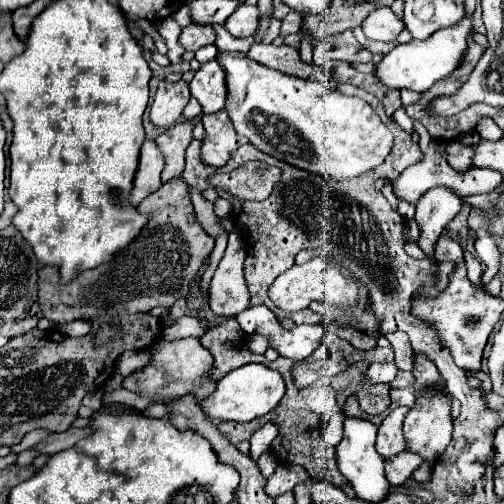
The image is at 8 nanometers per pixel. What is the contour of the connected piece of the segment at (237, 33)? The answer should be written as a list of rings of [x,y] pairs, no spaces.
[[[246,3],[240,5],[240,11],[232,15],[232,19],[226,19],[226,29],[232,37],[236,39],[246,39],[252,37],[258,29],[258,19],[256,19],[256,7],[250,7]]]

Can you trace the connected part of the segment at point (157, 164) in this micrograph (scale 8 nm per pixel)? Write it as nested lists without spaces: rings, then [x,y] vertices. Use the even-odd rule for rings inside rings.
[[[148,139],[140,151],[140,167],[132,189],[134,203],[140,203],[144,197],[154,193],[162,185],[162,171],[164,171],[164,155],[158,149],[156,141]]]

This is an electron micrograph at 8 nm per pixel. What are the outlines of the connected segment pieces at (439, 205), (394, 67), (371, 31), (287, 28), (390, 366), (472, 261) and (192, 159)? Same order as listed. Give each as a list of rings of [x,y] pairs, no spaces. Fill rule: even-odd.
[[[432,187],[426,191],[416,203],[414,221],[420,227],[418,245],[430,257],[434,251],[434,243],[446,225],[454,219],[454,215],[462,209],[462,197],[454,193],[450,187]]]
[[[468,19],[468,23],[458,23],[456,27],[440,29],[424,41],[412,39],[406,45],[396,45],[382,59],[382,63],[378,63],[376,75],[386,87],[392,87],[392,89],[404,89],[406,87],[406,89],[418,91],[418,93],[428,91],[434,83],[450,77],[458,69],[458,65],[462,63],[464,53],[468,49],[466,37],[470,31],[472,31],[472,19]]]
[[[380,7],[364,19],[362,29],[364,35],[374,41],[396,41],[396,37],[406,29],[406,25],[400,17],[396,17],[390,7]]]
[[[288,15],[286,19],[282,19],[280,35],[286,37],[286,35],[290,35],[290,33],[298,33],[298,31],[300,31],[300,25],[302,25],[302,19],[294,19],[292,15]]]
[[[386,361],[386,363],[372,363],[366,371],[366,377],[374,383],[390,383],[398,373],[398,367],[394,361]]]
[[[464,249],[464,257],[466,257],[466,261],[468,261],[468,279],[470,279],[474,285],[478,285],[478,283],[480,283],[480,277],[482,277],[480,261],[478,261],[468,249]]]
[[[194,141],[190,143],[188,151],[186,151],[186,169],[182,173],[182,177],[186,179],[186,183],[198,191],[204,191],[208,189],[210,185],[206,183],[206,177],[212,173],[212,167],[208,167],[204,161],[202,161],[202,155],[200,155],[200,141]]]

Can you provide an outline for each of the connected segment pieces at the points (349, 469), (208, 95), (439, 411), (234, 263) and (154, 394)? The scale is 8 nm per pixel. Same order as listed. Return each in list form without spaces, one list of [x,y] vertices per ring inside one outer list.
[[[348,417],[348,419],[344,419],[342,441],[336,445],[338,469],[352,483],[356,495],[364,501],[380,501],[388,493],[388,481],[384,477],[384,459],[380,459],[380,455],[374,447],[376,431],[378,431],[378,427],[372,421],[360,419],[360,417]]]
[[[216,61],[204,63],[190,81],[190,93],[200,101],[204,113],[214,113],[224,109],[226,105],[224,69],[220,69]]]
[[[416,355],[416,363],[414,363],[414,395],[416,401],[410,409],[410,413],[404,419],[404,439],[406,439],[406,449],[410,453],[420,455],[424,461],[434,463],[450,445],[452,439],[452,417],[450,417],[450,395],[440,395],[436,391],[432,391],[432,385],[440,379],[440,371],[436,369],[436,365],[426,359],[424,355]]]
[[[232,231],[228,237],[226,253],[212,277],[208,305],[214,315],[232,317],[250,305],[250,293],[244,279],[246,241],[240,233]]]
[[[186,337],[178,341],[164,341],[160,339],[152,347],[152,363],[144,367],[138,373],[132,373],[124,379],[124,387],[128,391],[134,391],[144,397],[152,397],[154,401],[160,401],[164,397],[180,397],[186,393],[194,393],[200,401],[204,395],[212,393],[214,381],[204,381],[212,365],[212,355],[208,349],[202,347],[200,337]]]

